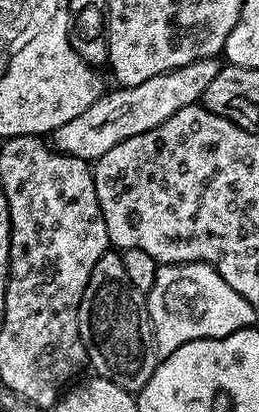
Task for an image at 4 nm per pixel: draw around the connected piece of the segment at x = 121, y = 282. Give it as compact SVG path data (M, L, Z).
M107 252L99 264L91 268L91 280L87 280L87 288L79 304L79 336L83 340L88 365L91 370L93 366L92 373L96 377L111 380L111 384L119 384L119 388L130 392L141 391L147 380L151 380L159 359L157 347L153 345L153 325L149 323L147 298L137 291L135 284L131 284L120 253Z

